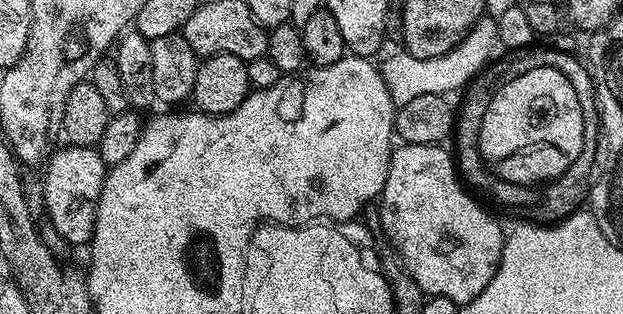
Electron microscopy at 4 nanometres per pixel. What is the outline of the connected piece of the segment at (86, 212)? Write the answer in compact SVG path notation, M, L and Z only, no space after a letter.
M62 145L54 149L44 163L45 210L52 225L70 247L77 248L93 237L93 221L97 215L97 201L103 192L107 167L100 154L91 146Z

